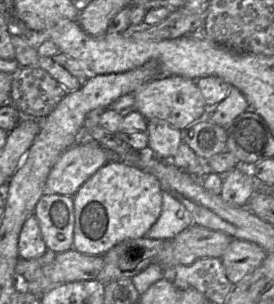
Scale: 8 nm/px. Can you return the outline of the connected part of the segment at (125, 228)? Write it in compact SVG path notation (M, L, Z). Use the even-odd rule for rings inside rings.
M113 159L98 169L73 196L73 248L87 255L103 256L121 241L145 237L162 210L163 190L156 177L133 165Z

